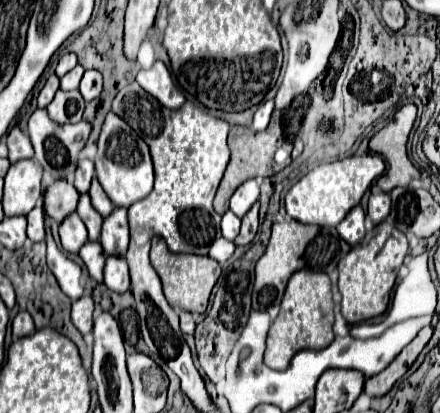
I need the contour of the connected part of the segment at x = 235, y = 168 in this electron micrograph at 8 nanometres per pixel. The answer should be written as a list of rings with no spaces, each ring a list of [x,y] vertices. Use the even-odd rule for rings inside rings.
[[[274,110],[272,114],[272,120],[268,124],[268,128],[264,132],[254,132],[246,126],[232,126],[230,130],[230,136],[228,136],[228,146],[230,146],[230,152],[232,152],[232,158],[230,158],[230,164],[224,172],[224,178],[220,182],[220,188],[216,192],[216,198],[214,198],[214,210],[218,214],[224,214],[228,210],[228,200],[230,196],[234,194],[234,190],[250,180],[250,178],[268,178],[268,176],[274,176],[276,172],[280,172],[284,166],[290,164],[290,152],[292,152],[292,144],[288,144],[284,140],[284,132],[282,132],[282,120],[280,120],[280,112]],[[278,150],[284,150],[284,162],[278,164],[276,160],[276,154]]]

